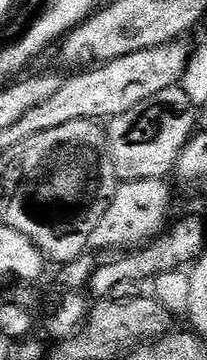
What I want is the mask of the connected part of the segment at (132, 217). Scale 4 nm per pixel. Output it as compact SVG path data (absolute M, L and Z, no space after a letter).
M168 179L121 182L106 213L102 213L98 225L94 225L90 233L89 248L96 253L101 253L100 251L120 253L125 249L140 249L149 241L156 240L159 235L164 234L170 223L168 206L172 203L172 191L168 185L170 185Z

